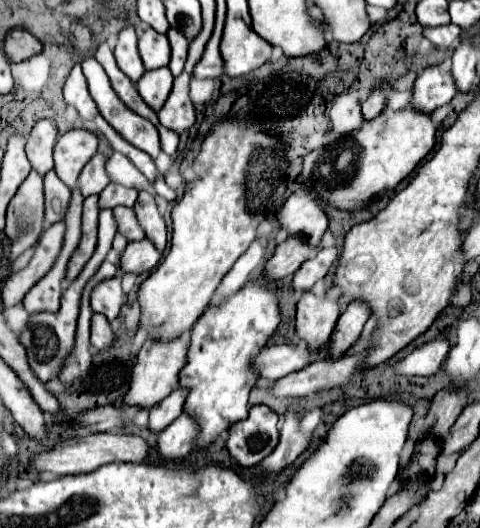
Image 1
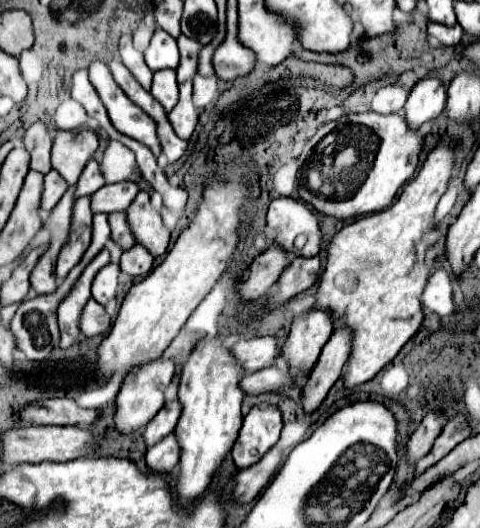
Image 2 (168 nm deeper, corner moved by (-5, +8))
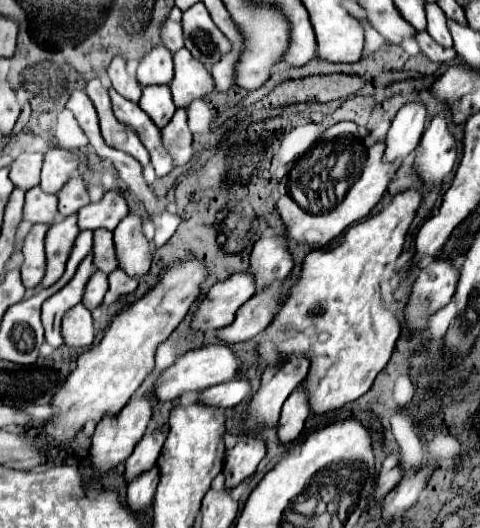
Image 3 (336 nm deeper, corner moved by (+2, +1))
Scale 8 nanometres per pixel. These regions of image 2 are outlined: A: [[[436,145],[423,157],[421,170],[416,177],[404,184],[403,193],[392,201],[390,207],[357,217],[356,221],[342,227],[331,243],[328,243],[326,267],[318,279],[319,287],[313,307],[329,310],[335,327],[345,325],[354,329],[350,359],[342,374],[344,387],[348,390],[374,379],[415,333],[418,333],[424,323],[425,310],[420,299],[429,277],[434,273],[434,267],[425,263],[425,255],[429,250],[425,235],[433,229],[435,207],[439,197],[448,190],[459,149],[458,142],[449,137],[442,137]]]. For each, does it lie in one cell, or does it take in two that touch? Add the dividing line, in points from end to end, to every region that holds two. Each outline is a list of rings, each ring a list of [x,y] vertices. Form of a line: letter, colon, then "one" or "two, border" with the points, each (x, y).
A: one

